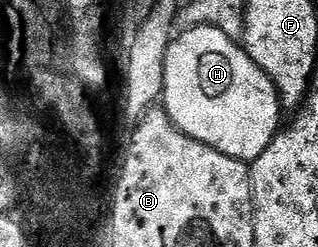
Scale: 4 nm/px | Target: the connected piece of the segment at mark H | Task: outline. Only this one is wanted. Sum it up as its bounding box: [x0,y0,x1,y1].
[163,27,283,161]

